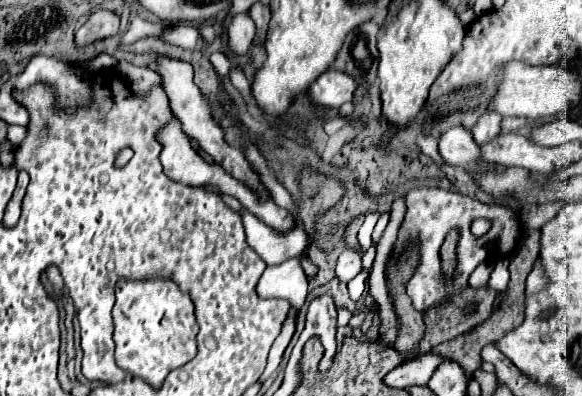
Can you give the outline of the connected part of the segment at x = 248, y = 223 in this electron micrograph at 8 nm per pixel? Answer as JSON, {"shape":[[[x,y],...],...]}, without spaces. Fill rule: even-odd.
{"shape":[[[246,208],[242,210],[242,220],[244,220],[248,244],[270,266],[300,256],[308,248],[308,234],[302,228],[294,228],[292,232],[280,236],[264,222],[260,222],[256,216],[252,216]]]}

